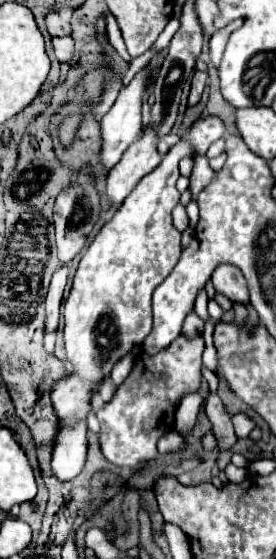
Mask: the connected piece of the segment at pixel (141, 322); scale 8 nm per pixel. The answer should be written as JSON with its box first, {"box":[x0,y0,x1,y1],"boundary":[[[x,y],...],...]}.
{"box":[50,117,226,483],"boundary":[[[218,117],[198,119],[184,133],[184,137],[164,155],[162,163],[134,187],[134,191],[126,197],[126,201],[114,213],[114,217],[100,229],[100,233],[94,237],[92,245],[80,259],[78,271],[74,275],[72,291],[64,303],[64,349],[66,349],[66,361],[72,365],[72,369],[64,379],[56,381],[56,385],[52,385],[50,389],[52,409],[54,413],[58,413],[58,433],[54,437],[50,467],[52,467],[52,475],[62,483],[74,479],[86,463],[86,431],[88,431],[86,425],[98,385],[106,377],[110,377],[112,367],[124,355],[128,355],[134,345],[142,345],[142,341],[148,337],[150,323],[152,323],[152,293],[170,275],[182,253],[182,245],[180,245],[182,235],[178,229],[174,231],[172,225],[172,209],[180,201],[180,193],[176,189],[176,179],[180,177],[178,161],[190,157],[190,153],[206,155],[208,147],[224,135],[226,135],[226,127]]]}

